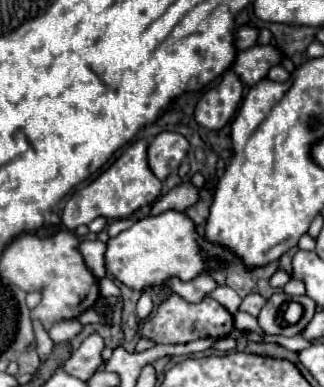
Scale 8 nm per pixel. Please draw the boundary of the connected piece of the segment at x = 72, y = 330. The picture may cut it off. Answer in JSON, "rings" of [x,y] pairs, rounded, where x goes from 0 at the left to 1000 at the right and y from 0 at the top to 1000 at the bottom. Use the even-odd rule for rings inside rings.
{"rings":[[[222,824],[222,829],[210,829],[210,835],[179,835],[173,845],[154,850],[148,866],[160,871],[167,886],[191,886],[191,881],[228,876],[253,850],[259,850],[259,840],[253,840],[241,824]]]}

